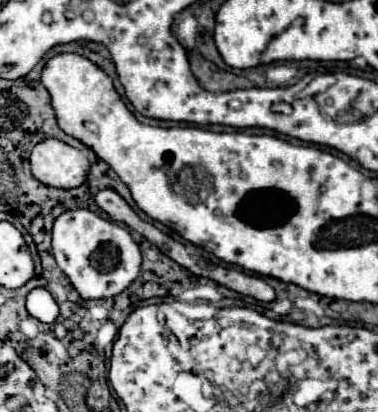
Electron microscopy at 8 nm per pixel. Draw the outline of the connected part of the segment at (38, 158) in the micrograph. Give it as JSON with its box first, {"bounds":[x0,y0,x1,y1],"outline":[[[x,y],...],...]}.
{"bounds":[30,139,90,189],"outline":[[[44,139],[30,153],[32,175],[48,185],[58,189],[72,189],[86,181],[90,171],[90,161],[86,155],[64,141]]]}

